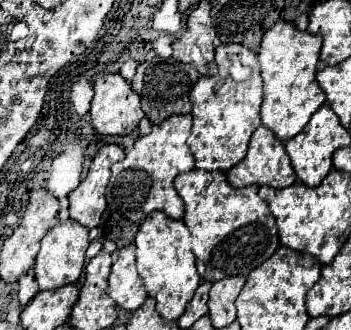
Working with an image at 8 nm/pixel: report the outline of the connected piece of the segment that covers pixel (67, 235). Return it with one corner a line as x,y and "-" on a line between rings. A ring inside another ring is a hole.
65,221
55,225
41,241
41,251
37,255
37,263
35,263
35,281
39,285
39,291
47,291
47,289
57,289
69,283
77,283
83,267
85,267
85,251
89,247
89,239
87,239
87,229
83,229
81,225
75,225
75,221

